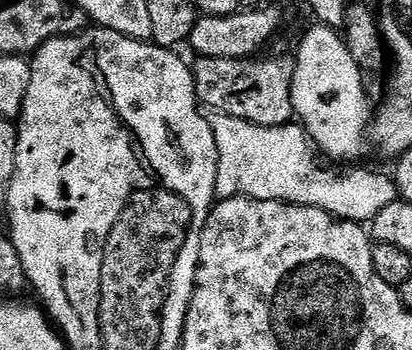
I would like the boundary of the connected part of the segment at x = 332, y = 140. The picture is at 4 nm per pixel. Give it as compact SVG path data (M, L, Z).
M322 24L312 27L300 40L299 54L295 58L291 89L295 118L301 120L308 138L323 154L325 152L339 162L347 162L343 164L355 164L367 150L372 103L363 89L363 78L357 64L353 64L353 56L340 31Z

